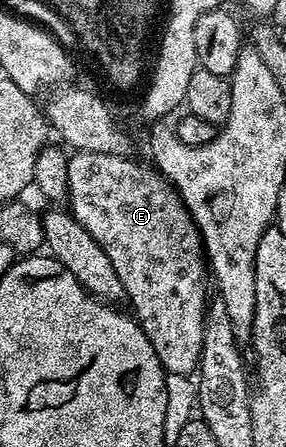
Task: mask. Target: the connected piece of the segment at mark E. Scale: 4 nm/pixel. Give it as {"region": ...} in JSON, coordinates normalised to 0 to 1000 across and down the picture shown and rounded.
{"region":[[[259,336],[252,345],[238,349],[238,360],[238,470],[269,488],[276,503],[290,503],[290,512],[304,512],[304,521],[318,521],[318,530],[332,530],[332,539],[346,539],[360,566],[374,566],[374,575],[388,582],[388,595],[402,602],[402,611],[416,611],[416,629],[430,629],[437,669],[444,678],[465,685],[465,689],[458,689],[462,702],[472,707],[479,720],[493,725],[514,763],[528,763],[528,772],[556,799],[570,828],[594,841],[661,837],[661,841],[671,841],[678,832],[692,828],[703,808],[703,774],[710,772],[710,745],[717,743],[717,691],[724,685],[717,624],[724,633],[724,573],[703,539],[703,521],[675,499],[675,488],[661,481],[643,450],[636,450],[629,436],[622,436],[619,425],[605,421],[605,412],[594,409],[559,383],[538,378],[531,371],[510,369],[510,374],[503,374],[500,367],[476,365],[465,351]]]}

